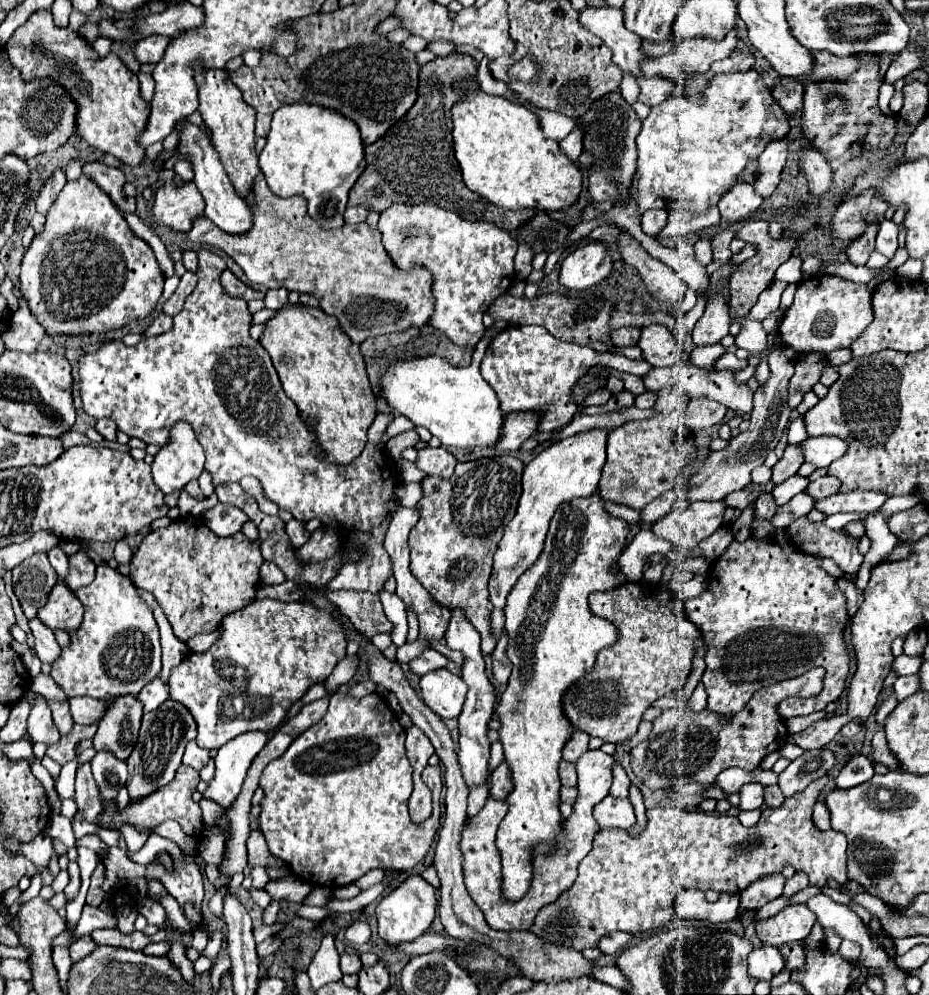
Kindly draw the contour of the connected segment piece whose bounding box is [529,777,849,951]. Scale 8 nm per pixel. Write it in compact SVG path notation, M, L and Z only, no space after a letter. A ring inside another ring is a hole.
M827 777L813 781L807 789L787 797L777 809L765 809L761 819L753 827L741 825L733 815L713 815L703 811L685 811L679 807L653 807L647 811L647 825L641 833L631 835L629 831L599 831L593 841L591 853L581 861L577 881L565 889L553 903L541 907L529 933L537 935L545 943L555 943L557 947L571 947L583 951L597 947L599 939L613 931L651 931L665 927L675 917L675 897L685 889L717 891L717 893L737 893L747 889L761 877L781 873L785 865L793 865L795 871L803 871L811 885L825 887L829 879L839 883L849 883L847 877L847 839L841 831L821 831L813 825L811 807L805 803L815 803L821 789L827 785Z

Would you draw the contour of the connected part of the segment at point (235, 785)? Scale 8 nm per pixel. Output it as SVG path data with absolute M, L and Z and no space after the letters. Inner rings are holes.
M247 731L225 743L215 755L215 779L203 795L221 803L227 811L229 803L237 797L237 791L241 791L251 761L265 747L269 735L269 731Z

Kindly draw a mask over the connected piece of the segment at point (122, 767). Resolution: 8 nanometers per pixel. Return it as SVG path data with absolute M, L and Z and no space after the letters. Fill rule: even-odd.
M97 751L97 755L91 761L93 777L101 789L103 801L115 799L117 791L127 781L127 763L117 759L111 751Z

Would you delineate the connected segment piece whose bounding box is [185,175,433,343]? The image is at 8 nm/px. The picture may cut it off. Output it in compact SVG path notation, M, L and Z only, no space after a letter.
M257 175L247 203L253 213L253 225L249 231L241 235L231 235L221 231L205 215L197 215L193 219L191 229L185 233L187 239L193 241L195 245L225 251L245 271L251 283L263 285L267 289L287 287L289 291L313 293L321 303L319 307L329 315L335 315L339 319L341 329L355 343L363 343L367 337L403 331L409 327L421 327L429 321L429 315L433 313L433 295L429 291L431 275L419 267L415 267L413 271L399 271L397 267L393 267L393 261L389 259L389 255L385 255L385 249L381 245L381 233L375 227L369 227L367 223L359 223L359 225L345 225L337 231L325 231L323 227L313 223L313 219L309 219L307 203L303 197L289 197L289 199L275 197L265 185L263 175Z

